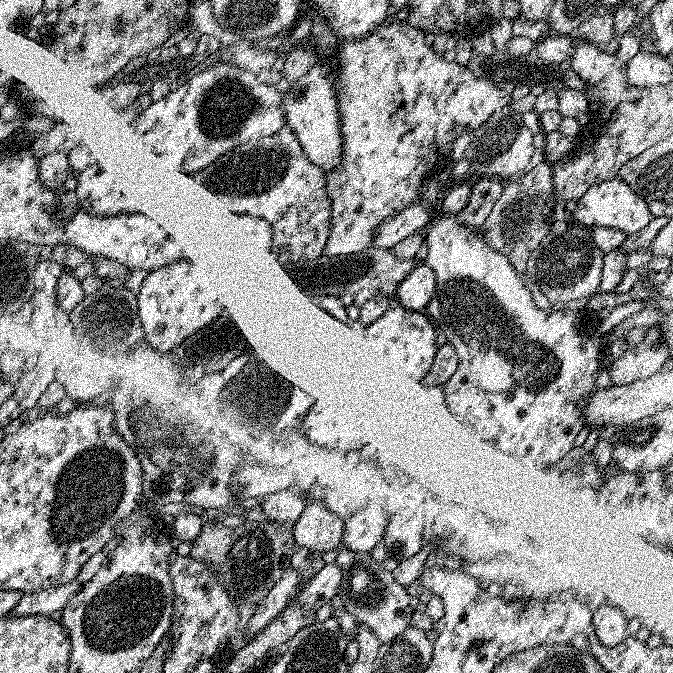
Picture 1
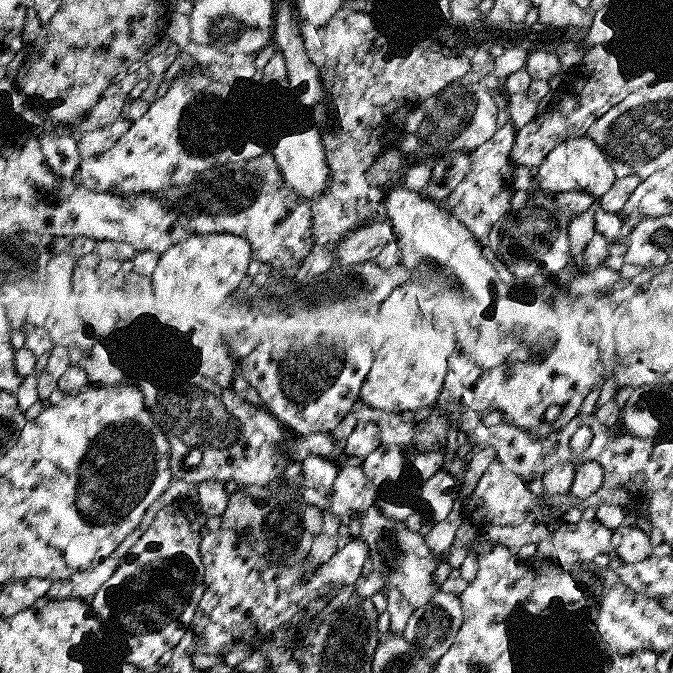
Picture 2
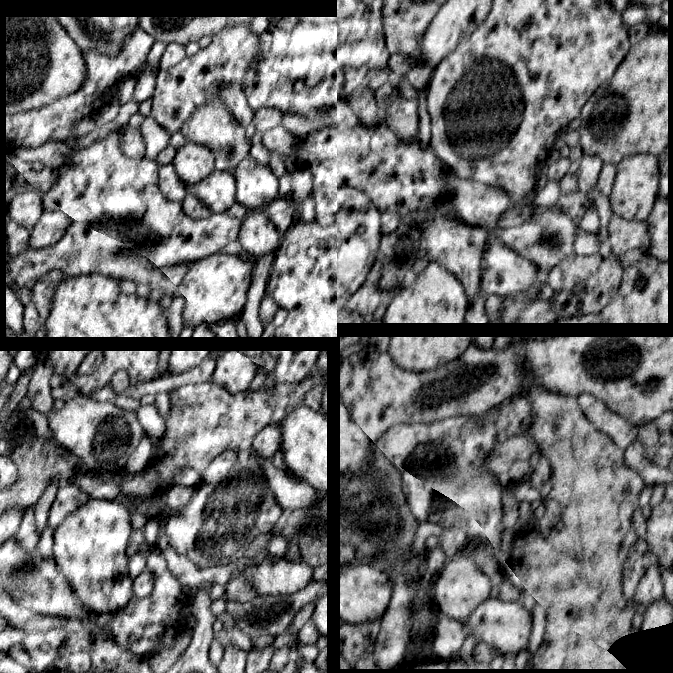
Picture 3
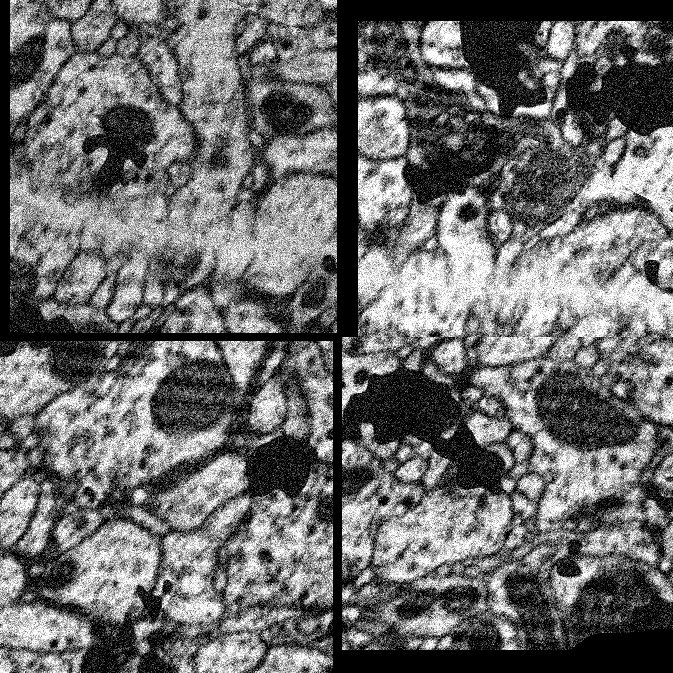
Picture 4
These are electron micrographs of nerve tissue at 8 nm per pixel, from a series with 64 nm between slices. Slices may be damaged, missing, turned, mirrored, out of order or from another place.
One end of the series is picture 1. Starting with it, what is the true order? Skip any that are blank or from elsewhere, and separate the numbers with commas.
1, 2, 3, 4

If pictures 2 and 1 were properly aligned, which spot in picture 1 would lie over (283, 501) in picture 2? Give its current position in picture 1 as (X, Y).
(252, 531)

